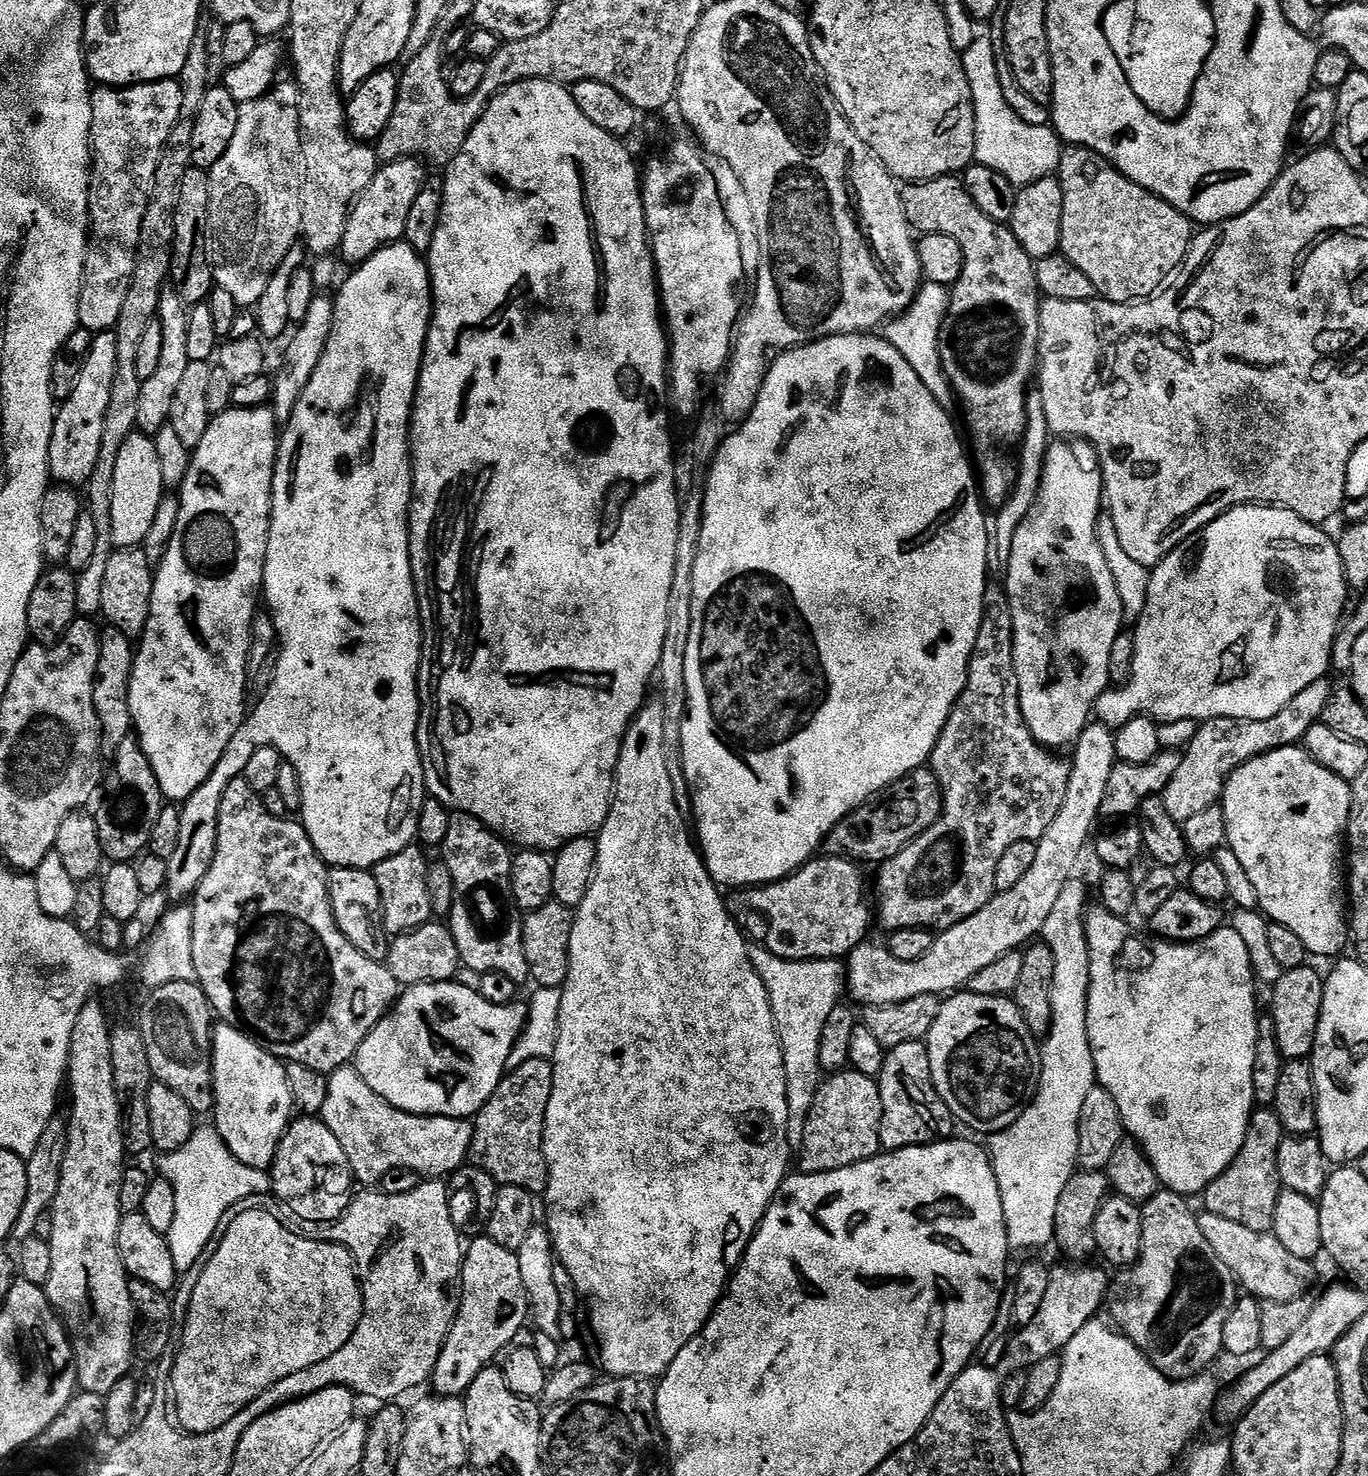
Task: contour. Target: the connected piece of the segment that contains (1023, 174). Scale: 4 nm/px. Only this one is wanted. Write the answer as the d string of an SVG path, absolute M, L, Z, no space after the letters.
M980 34L962 54L974 102L975 163L990 166L990 170L998 170L998 174L1006 174L1006 178L1010 178L1010 182L1017 186L1033 184L1059 169L1062 141L1051 127L1030 126L1022 122L1014 110L1010 110L1002 94L1002 82L998 82L997 51L997 45L992 45L991 38Z

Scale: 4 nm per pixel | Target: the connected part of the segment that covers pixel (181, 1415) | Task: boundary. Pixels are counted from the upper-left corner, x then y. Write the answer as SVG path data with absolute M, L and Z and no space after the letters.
M251 1208L245 1212L237 1211L227 1221L218 1243L211 1249L207 1259L203 1261L203 1264L205 1262L204 1269L202 1269L203 1264L199 1269L200 1277L197 1278L196 1285L192 1288L192 1297L188 1300L188 1317L184 1320L184 1337L181 1340L179 1337L178 1340L180 1353L176 1356L176 1365L172 1368L172 1378L170 1378L180 1427L193 1436L213 1432L226 1426L226 1422L230 1422L230 1418L234 1418L246 1406L250 1406L250 1402L254 1402L254 1398L258 1398L263 1392L270 1390L270 1386L282 1382L282 1378L290 1378L290 1374L298 1374L298 1370L306 1370L306 1366L318 1366L318 1362L326 1362L326 1358L330 1358L330 1354L338 1354L338 1350L342 1350L342 1346L346 1346L350 1342L360 1321L364 1304L360 1294L356 1262L351 1254L339 1242L329 1242L327 1239L325 1239L326 1241L311 1240L308 1236L299 1236L298 1233L291 1232L276 1215L275 1211L264 1212L260 1208Z

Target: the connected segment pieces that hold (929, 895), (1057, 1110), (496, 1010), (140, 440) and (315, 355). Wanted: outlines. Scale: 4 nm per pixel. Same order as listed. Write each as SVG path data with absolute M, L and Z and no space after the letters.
M996 582L984 592L984 617L978 630L976 651L968 667L968 681L960 702L932 751L930 767L944 791L944 813L914 842L910 842L894 858L879 865L874 880L874 912L878 924L889 933L903 928L953 928L958 922L978 914L996 895L996 875L1002 854L1014 842L1039 842L1048 827L1058 818L1058 810L1066 802L1066 790L1072 765L1067 759L1055 760L1053 753L1032 737L1020 705L1020 686L1016 677L1012 611L1007 591Z
M1079 878L1069 880L1068 885L1058 894L1058 902L1050 910L1042 933L1043 943L1050 946L1054 954L1054 990L1052 991L1052 1025L1048 1035L1043 1037L1040 1053L1040 1084L1036 1087L1036 1097L1028 1109L1020 1115L1018 1122L1006 1130L993 1132L987 1137L986 1151L992 1157L994 1172L998 1178L998 1190L1002 1194L1002 1210L1008 1227L1008 1247L1040 1248L1049 1243L1056 1234L1058 1198L1066 1190L1066 1182L1078 1168L1078 1122L1086 1094L1097 1087L1096 1067L1090 1050L1090 1038L1086 1030L1086 1006L1090 990L1090 950L1088 949L1088 925L1086 913L1089 911L1088 888Z
M459 983L414 984L401 991L394 1007L356 1051L354 1067L358 1074L390 1106L415 1116L449 1116L455 1120L475 1117L490 1094L506 1075L506 1058L514 1050L516 1039L524 1032L528 1022L528 1004L513 1002L494 1006L479 998L460 1000Z
M135 431L130 438L126 438L118 453L118 462L114 465L114 502L110 502L113 549L138 548L143 545L146 534L150 534L158 502L162 502L165 495L156 441L153 437Z
M317 294L314 302L310 302L310 311L306 318L295 325L291 333L292 341L284 348L284 357L276 368L276 376L271 377L272 398L270 407L276 415L277 425L287 425L294 414L294 406L298 406L298 398L302 398L302 390L310 386L310 378L314 378L314 370L318 370L318 362L322 362L322 350L326 350L326 342L330 342L330 330L334 326L336 302L331 295Z

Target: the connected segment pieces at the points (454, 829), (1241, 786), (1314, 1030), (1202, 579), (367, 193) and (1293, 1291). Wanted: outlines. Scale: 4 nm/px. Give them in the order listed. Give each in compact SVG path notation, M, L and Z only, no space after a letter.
M452 812L450 830L442 845L442 860L453 875L453 886L457 893L472 892L475 888L496 888L504 898L512 895L513 849L503 836L497 836L478 818L465 812Z
M1303 747L1279 748L1246 762L1241 768L1234 770L1234 774L1230 774L1224 787L1222 807L1226 814L1226 826L1228 827L1227 847L1232 848L1234 854L1238 854L1238 862L1242 862L1250 882L1254 885L1254 890L1257 891L1259 911L1263 912L1271 923L1286 926L1286 930L1294 930L1294 934L1298 934L1298 938L1302 938L1302 946L1306 946L1306 950L1313 957L1336 955L1339 957L1341 955L1339 952L1347 944L1349 947L1350 944L1350 920L1346 915L1346 880L1342 875L1342 845L1346 840L1348 819L1352 809L1351 783L1338 778L1338 774L1326 770L1318 761L1312 759Z
M1313 966L1289 968L1281 971L1276 984L1271 985L1272 1009L1270 1015L1274 1022L1274 1034L1278 1042L1278 1050L1285 1061L1308 1060L1314 1050L1314 1042L1318 1034L1318 1022L1322 1014L1322 998L1324 997L1325 977Z
M1240 504L1228 512L1211 520L1205 528L1190 540L1184 540L1173 552L1164 557L1155 568L1151 569L1150 590L1146 598L1146 610L1140 616L1134 628L1136 653L1132 663L1132 673L1127 684L1113 687L1104 692L1096 703L1095 719L1107 728L1121 728L1135 716L1150 716L1157 722L1178 722L1178 718L1190 718L1197 722L1214 718L1234 718L1235 720L1261 720L1274 718L1290 698L1302 694L1310 682L1325 679L1332 663L1332 647L1336 634L1342 627L1345 615L1344 603L1350 597L1346 574L1342 570L1342 558L1336 549L1336 540L1324 533L1323 527L1303 520L1285 508L1266 504Z
M413 158L411 160L394 160L385 163L377 171L374 182L370 182L370 186L366 186L366 190L356 199L355 204L352 205L348 213L346 234L342 234L342 242L338 249L339 259L343 263L345 260L348 266L365 264L378 250L388 247L389 244L403 241L404 231L406 230L406 218L410 214L410 206L413 204L414 198L418 198L418 190L424 185L426 179L424 168L425 165L421 161Z
M1201 1211L1198 1219L1203 1237L1206 1242L1210 1242L1210 1250L1218 1254L1226 1270L1230 1270L1237 1285L1247 1295L1273 1304L1299 1300L1309 1295L1308 1291L1316 1280L1316 1272L1312 1269L1313 1261L1290 1254L1290 1250L1286 1250L1286 1246L1282 1246L1282 1242L1278 1242L1278 1238L1271 1232L1246 1230L1246 1226L1230 1222L1230 1218L1218 1218L1218 1214L1206 1211Z

